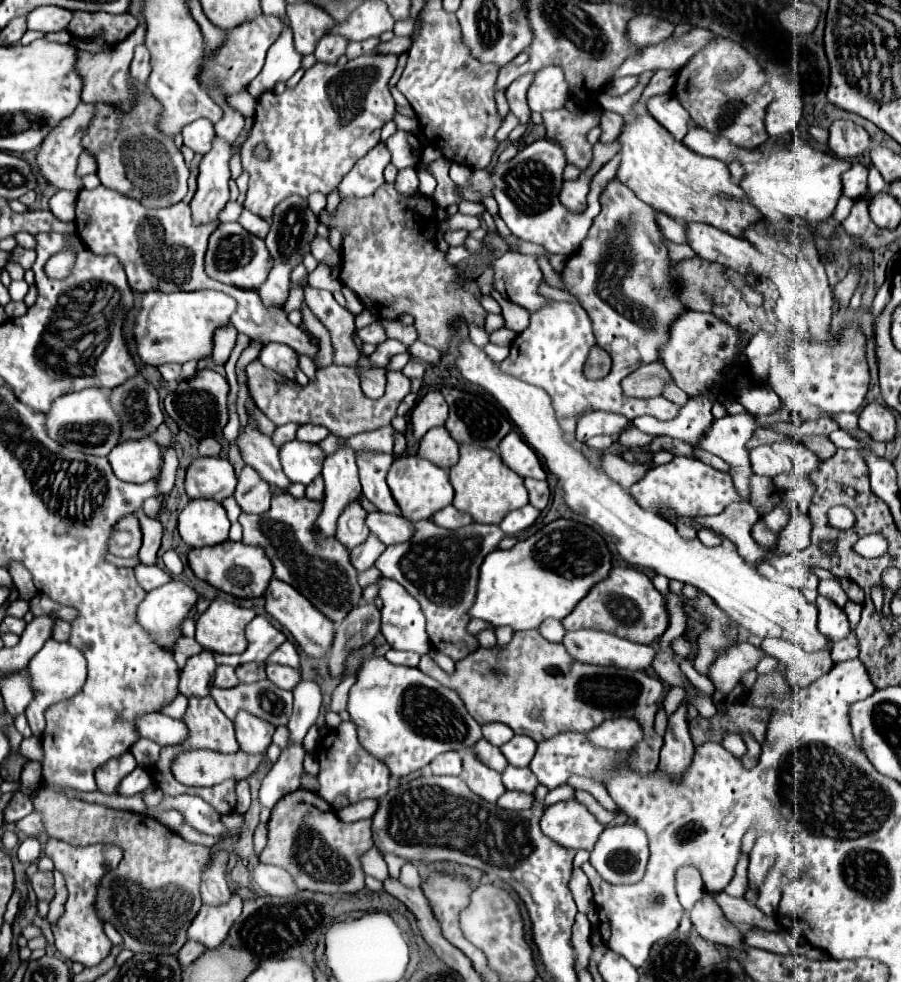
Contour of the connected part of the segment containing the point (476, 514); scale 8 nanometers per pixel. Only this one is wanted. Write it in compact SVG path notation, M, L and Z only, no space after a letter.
M459 445L459 447L461 447L461 459L457 465L449 469L449 479L455 489L453 505L459 511L469 513L479 523L499 525L509 511L525 507L529 503L523 479L507 465L503 465L501 457L495 451L485 447L475 449L475 445Z

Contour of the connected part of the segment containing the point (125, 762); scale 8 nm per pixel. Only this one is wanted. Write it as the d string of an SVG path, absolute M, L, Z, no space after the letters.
M125 753L117 759L109 759L107 763L103 763L101 767L95 769L95 783L97 783L97 791L101 793L117 793L117 787L121 783L121 779L131 773L137 767L135 759L131 753Z

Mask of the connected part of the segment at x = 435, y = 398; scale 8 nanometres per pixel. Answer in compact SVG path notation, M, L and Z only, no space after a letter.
M429 391L411 411L411 425L415 439L421 439L429 429L447 421L447 403L441 391Z

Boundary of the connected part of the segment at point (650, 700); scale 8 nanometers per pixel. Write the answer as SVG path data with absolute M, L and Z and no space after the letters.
M537 631L515 633L511 643L505 647L479 647L455 665L453 675L439 669L429 655L423 655L417 667L453 689L479 725L501 721L515 733L531 737L535 743L547 741L565 731L589 733L611 717L635 717L643 723L645 731L643 773L653 771L659 763L663 739L655 739L653 717L663 695L663 685L647 673L573 661L563 645L545 641Z

